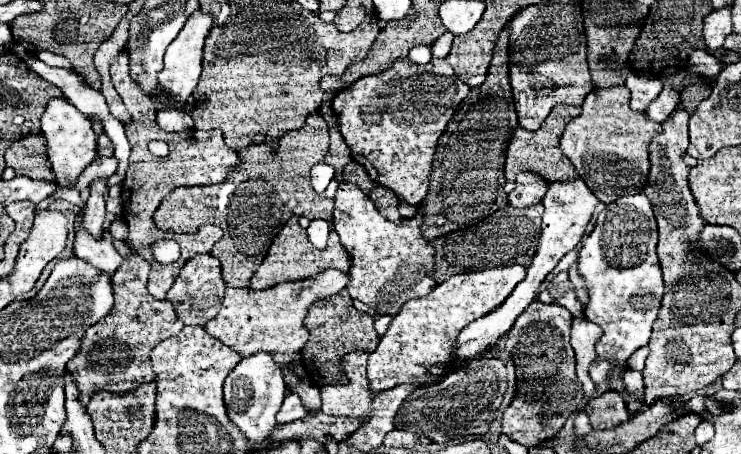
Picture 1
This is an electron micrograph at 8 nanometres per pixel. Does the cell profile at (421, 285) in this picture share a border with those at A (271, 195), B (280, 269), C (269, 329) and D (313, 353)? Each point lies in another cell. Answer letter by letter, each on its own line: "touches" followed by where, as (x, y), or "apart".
A: touches (332, 209)
B: touches (343, 247)
C: touches (348, 280)
D: touches (348, 293)

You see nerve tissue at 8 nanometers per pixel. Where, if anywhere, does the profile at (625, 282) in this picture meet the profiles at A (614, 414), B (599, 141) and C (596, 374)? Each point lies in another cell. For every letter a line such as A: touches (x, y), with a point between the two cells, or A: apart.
A: touches (623, 399)
B: touches (625, 195)
C: touches (610, 362)

